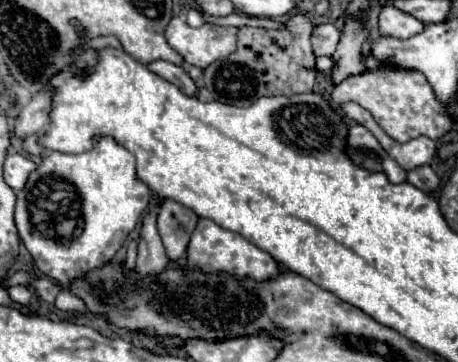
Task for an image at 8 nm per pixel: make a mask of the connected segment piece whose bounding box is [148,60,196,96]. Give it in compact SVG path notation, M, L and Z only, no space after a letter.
M156 60L156 62L148 64L148 68L150 68L154 74L158 74L160 78L172 82L176 88L184 90L184 94L194 96L196 84L194 84L194 80L188 76L188 72L186 72L182 66L176 66L176 64L170 64L170 62L164 62L164 60Z

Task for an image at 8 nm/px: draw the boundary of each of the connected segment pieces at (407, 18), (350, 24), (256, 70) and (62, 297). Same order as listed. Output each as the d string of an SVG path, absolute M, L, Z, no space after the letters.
M386 6L380 10L380 36L394 36L400 40L408 40L424 30L424 24L414 16L400 12L398 8Z
M348 18L346 26L342 30L342 38L340 44L336 48L336 52L332 54L334 58L334 68L330 74L332 84L340 84L344 78L352 76L352 74L362 74L366 70L364 64L364 54L362 54L362 46L368 40L368 34L362 30L362 24Z
M296 14L284 30L240 28L238 50L228 60L218 60L204 70L204 86L212 98L232 106L250 106L262 96L292 96L312 92L316 82L314 52L310 44L312 24L306 14Z
M62 290L58 296L56 296L56 300L54 300L54 306L58 308L58 310L72 310L72 312L86 312L86 306L84 306L84 302L80 300L80 298L76 298L72 292L68 292L68 290Z

